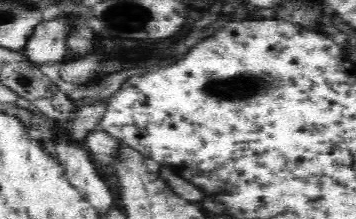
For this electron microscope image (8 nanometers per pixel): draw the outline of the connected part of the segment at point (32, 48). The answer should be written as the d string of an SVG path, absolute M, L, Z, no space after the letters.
M58 18L42 22L32 34L24 51L34 64L56 64L64 62L66 36L70 25L64 25Z

